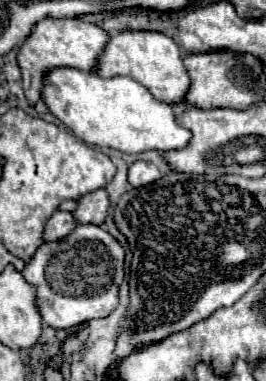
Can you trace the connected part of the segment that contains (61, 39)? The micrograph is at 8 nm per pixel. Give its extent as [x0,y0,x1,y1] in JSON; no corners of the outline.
[18,17,108,105]

